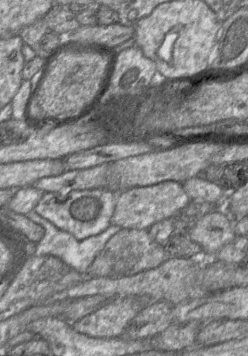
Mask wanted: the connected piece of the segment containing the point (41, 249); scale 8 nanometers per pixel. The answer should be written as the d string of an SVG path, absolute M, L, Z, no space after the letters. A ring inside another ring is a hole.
M34 210L27 213L26 216L44 229L44 236L34 244L34 255L58 257L82 274L88 274L88 269L95 257L108 240L122 229L120 226L111 224L98 235L78 240L72 234L57 228Z

